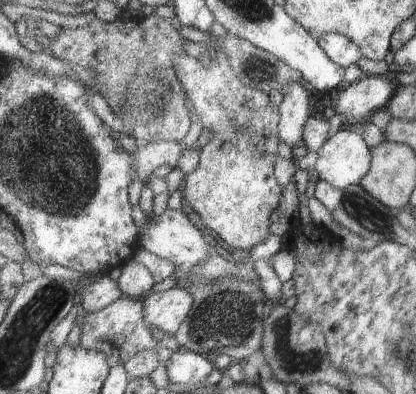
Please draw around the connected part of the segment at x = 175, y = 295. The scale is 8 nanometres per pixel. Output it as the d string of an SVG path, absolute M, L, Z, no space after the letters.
M178 287L147 295L142 300L148 326L161 329L169 335L175 335L180 329L194 303L191 293Z

